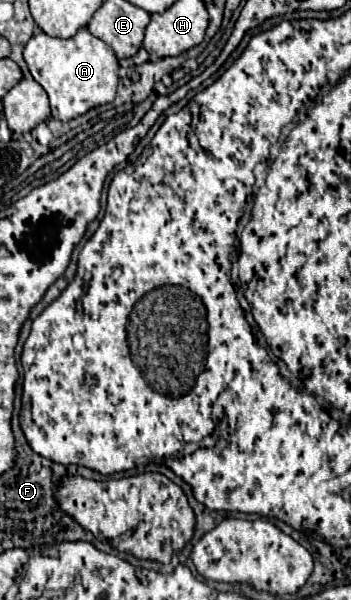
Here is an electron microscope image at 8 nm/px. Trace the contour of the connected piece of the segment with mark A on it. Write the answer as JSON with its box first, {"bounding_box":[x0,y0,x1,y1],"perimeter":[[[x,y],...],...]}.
{"bounding_box":[24,28,118,120],"perimeter":[[[86,28],[78,30],[76,36],[62,40],[52,38],[44,32],[30,38],[24,48],[24,60],[34,80],[46,90],[52,106],[52,116],[58,120],[72,120],[86,114],[90,108],[114,102],[118,86],[118,58],[114,50],[100,38],[92,36]]]}

